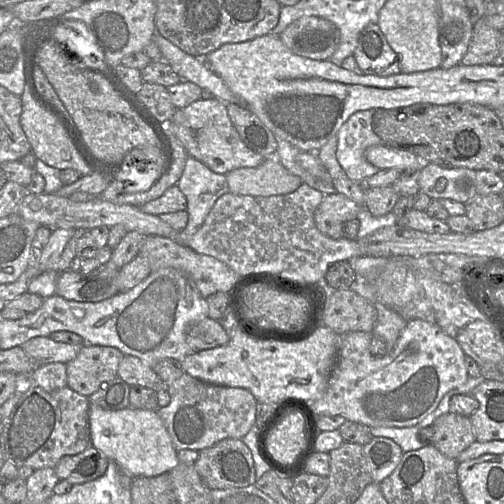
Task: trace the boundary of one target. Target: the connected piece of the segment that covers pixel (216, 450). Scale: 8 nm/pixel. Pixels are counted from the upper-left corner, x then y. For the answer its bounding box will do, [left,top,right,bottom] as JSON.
[194,438,256,490]

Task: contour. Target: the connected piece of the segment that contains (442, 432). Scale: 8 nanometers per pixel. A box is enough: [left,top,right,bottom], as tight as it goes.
[432,412,477,459]

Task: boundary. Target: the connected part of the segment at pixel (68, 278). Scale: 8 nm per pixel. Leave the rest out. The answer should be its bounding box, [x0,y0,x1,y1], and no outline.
[56,262,119,302]

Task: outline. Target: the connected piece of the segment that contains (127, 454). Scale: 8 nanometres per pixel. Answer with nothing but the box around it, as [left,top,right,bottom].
[89,404,179,477]

